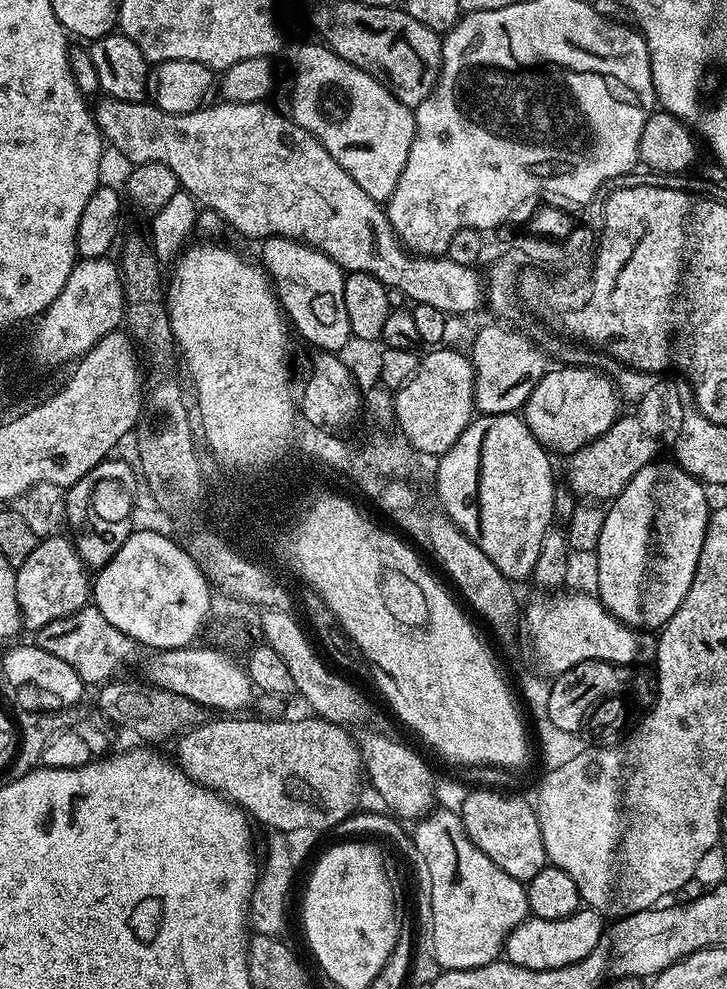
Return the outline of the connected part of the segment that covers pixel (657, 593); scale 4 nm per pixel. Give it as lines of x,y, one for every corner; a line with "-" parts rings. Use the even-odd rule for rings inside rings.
669,462
647,464
628,485
607,505
604,525
594,553
596,559
596,589
604,609
632,628
659,630
682,606
690,582
694,582
694,570
698,566
698,554
702,554
702,542
706,538
706,526
710,515
705,485
695,480
679,464

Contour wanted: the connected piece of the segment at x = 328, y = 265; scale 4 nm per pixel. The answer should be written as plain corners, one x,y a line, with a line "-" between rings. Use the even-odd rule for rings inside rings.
270,236
259,247
264,259
263,271
291,327
295,331
297,328
301,338
313,344
313,349
340,353
347,340
353,337
350,318
346,318
345,273
342,269
318,249
284,236

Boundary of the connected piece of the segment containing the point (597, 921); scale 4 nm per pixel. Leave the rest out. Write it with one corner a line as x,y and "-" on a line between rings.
582,906
574,914
566,918
538,918
532,916
523,920
508,936
504,944
503,955
512,963
526,970
558,970
562,966
570,966
574,962
582,962
586,954
598,946
598,938
602,938
606,927
605,917
593,908

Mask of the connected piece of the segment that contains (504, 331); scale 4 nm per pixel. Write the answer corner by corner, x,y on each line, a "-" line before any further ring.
500,322
488,324
476,337
473,335
470,359
476,375
474,398
475,411
480,414
497,416
503,412
519,413
530,398
534,386
544,376
546,371
546,356
539,347
536,348
527,340
523,331

